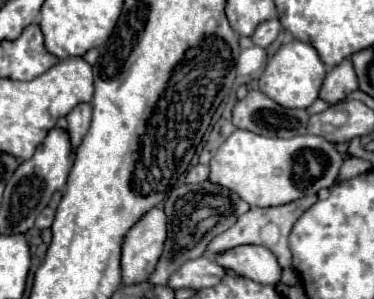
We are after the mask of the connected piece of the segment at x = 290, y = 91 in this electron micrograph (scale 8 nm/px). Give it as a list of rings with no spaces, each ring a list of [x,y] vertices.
[[[291,40],[283,44],[277,50],[277,54],[267,62],[259,78],[259,90],[271,96],[271,100],[275,100],[277,104],[283,104],[283,108],[309,108],[319,96],[319,88],[325,74],[327,68],[321,62],[315,48],[311,48],[311,44],[305,44],[301,40]]]

